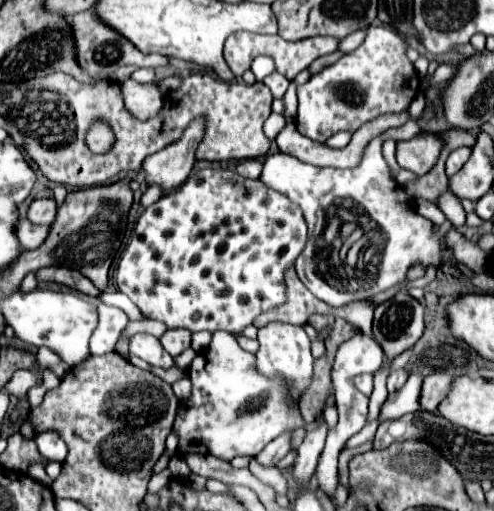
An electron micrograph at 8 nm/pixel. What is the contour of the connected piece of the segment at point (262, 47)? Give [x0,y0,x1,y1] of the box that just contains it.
[230,31,340,81]

